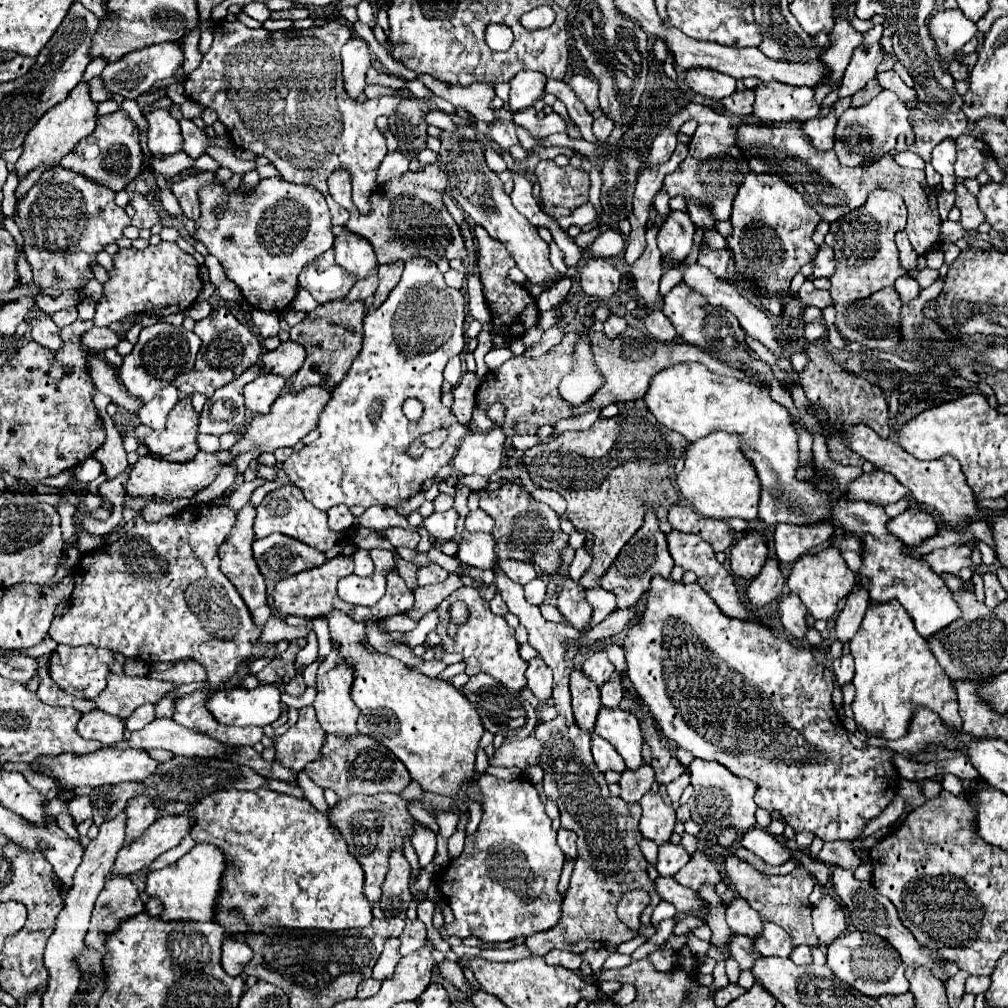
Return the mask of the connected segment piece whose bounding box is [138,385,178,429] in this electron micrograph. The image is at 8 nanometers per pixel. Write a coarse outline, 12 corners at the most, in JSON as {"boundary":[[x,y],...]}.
{"boundary":[[166,387],[138,409],[140,423],[162,429],[178,401],[178,389]]}

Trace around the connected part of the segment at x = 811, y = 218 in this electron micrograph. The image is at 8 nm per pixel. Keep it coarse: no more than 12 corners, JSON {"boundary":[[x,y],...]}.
{"boundary":[[748,173],[726,241],[746,285],[784,295],[818,251],[820,215]]}

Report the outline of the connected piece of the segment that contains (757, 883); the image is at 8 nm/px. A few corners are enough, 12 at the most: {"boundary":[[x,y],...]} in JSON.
{"boundary":[[726,857],[730,885],[762,917],[780,925],[792,947],[816,947],[804,867],[762,875]]}

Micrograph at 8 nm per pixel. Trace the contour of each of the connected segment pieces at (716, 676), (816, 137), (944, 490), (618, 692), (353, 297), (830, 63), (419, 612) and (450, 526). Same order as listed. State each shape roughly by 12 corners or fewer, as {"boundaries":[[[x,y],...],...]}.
{"boundaries":[[[654,575],[626,631],[660,731],[852,841],[896,797],[808,647]],[[834,107],[798,125],[814,149],[826,151],[834,145]],[[866,425],[852,451],[952,527],[982,513],[954,457],[918,461]],[[618,677],[600,687],[602,705],[616,709],[624,691]],[[376,271],[356,281],[344,301],[364,301],[376,293]],[[834,9],[830,45],[822,49],[822,63],[842,81],[852,51],[862,43],[848,19]],[[450,575],[444,583],[414,589],[408,615],[420,621],[452,591],[463,586]],[[456,509],[432,513],[424,527],[436,541],[456,535]]]}

